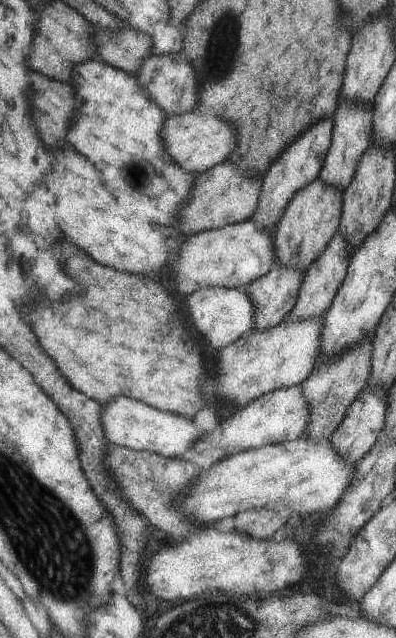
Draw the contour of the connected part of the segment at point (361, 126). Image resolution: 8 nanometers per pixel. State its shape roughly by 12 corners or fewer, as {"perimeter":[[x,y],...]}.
{"perimeter":[[339,101],[318,178],[343,191],[371,145],[372,108]]}

